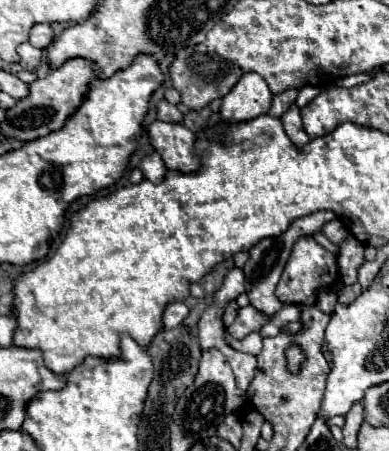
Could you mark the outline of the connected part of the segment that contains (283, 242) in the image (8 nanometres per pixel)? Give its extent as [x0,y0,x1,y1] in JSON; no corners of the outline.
[244,210,336,318]

